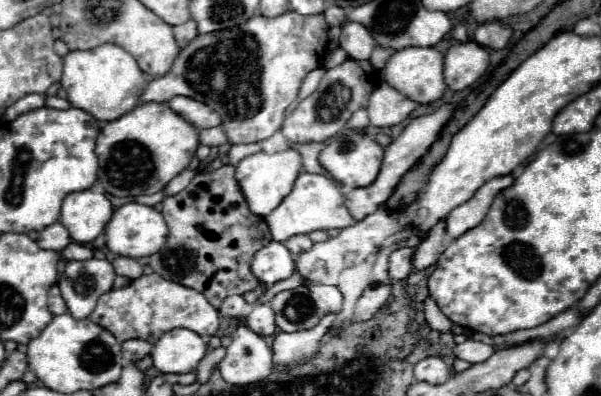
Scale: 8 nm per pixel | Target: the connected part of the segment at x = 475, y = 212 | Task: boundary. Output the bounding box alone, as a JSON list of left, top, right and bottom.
[445,175,513,239]

